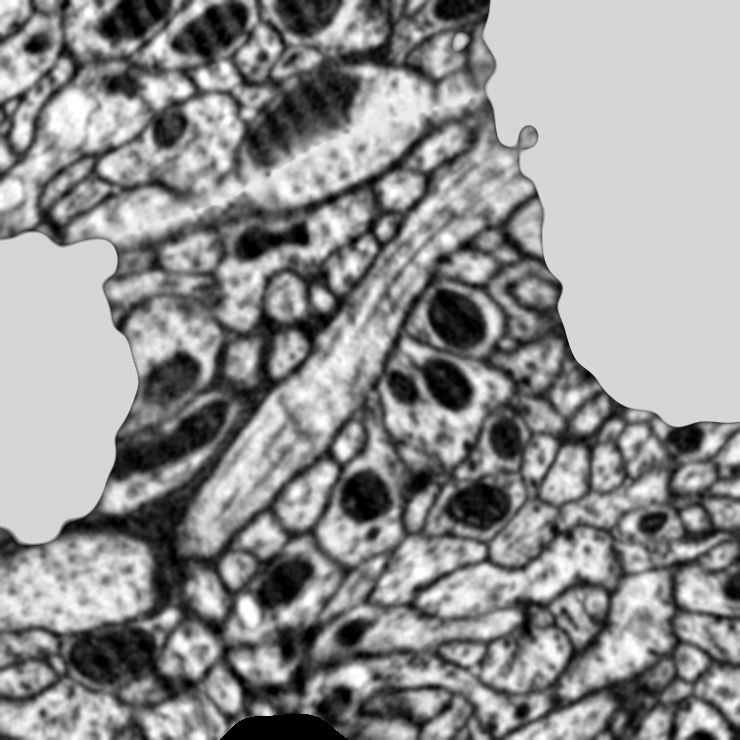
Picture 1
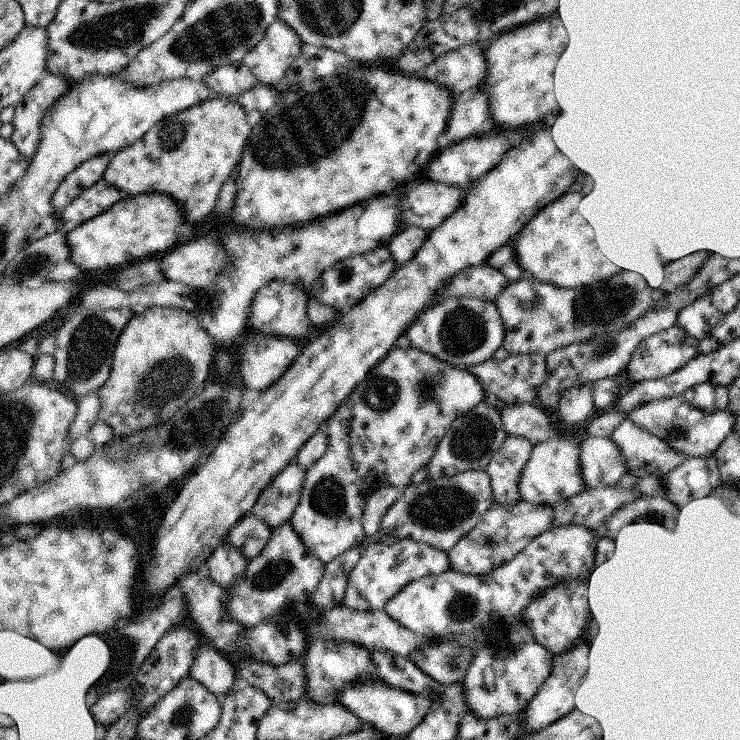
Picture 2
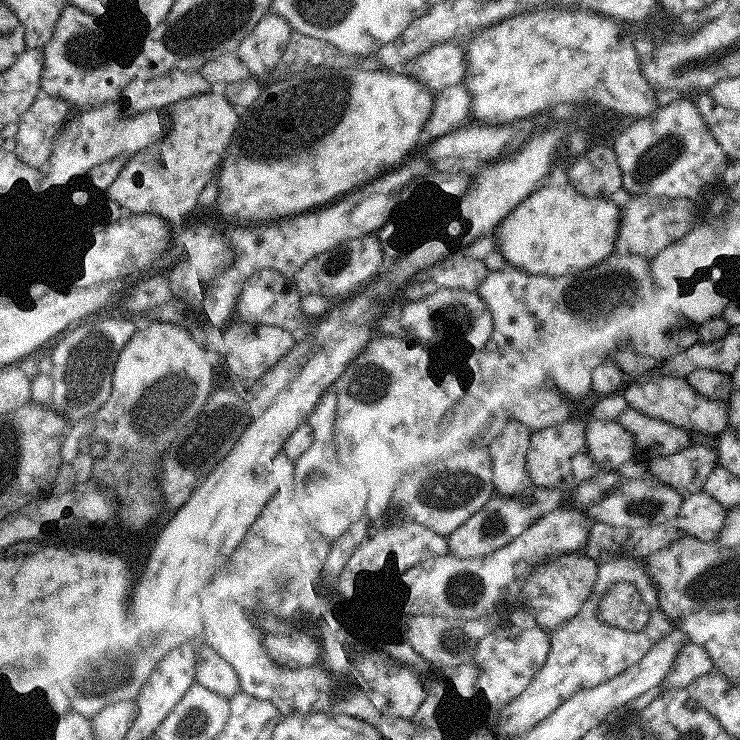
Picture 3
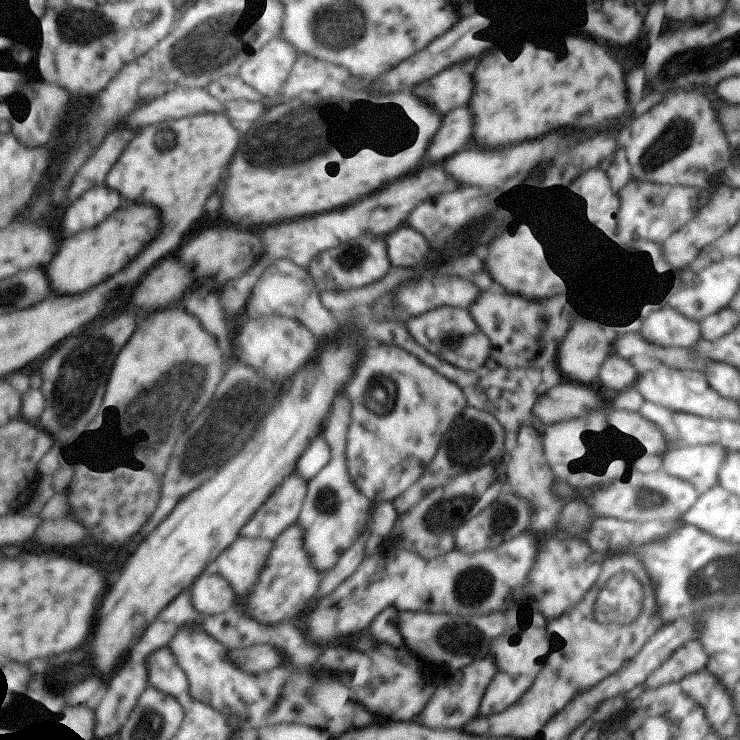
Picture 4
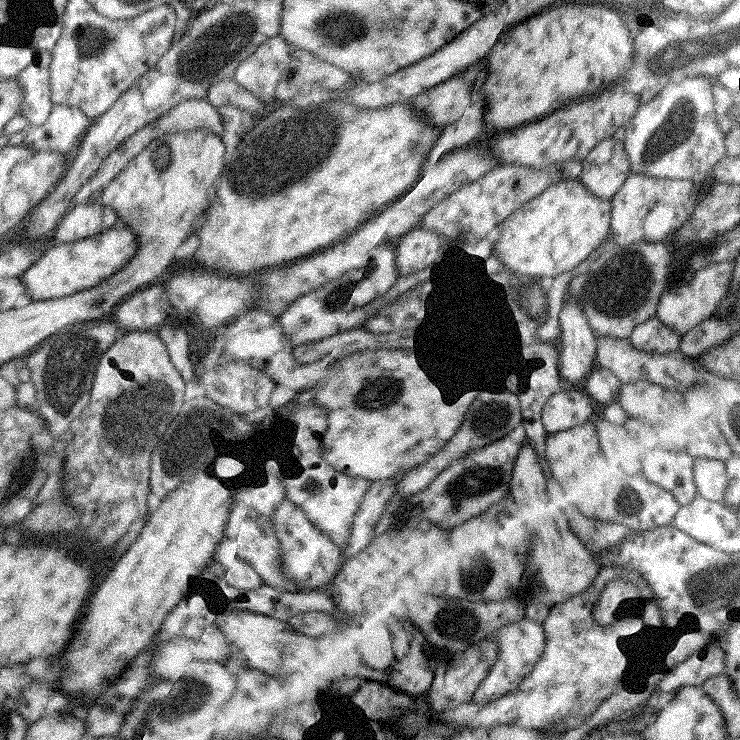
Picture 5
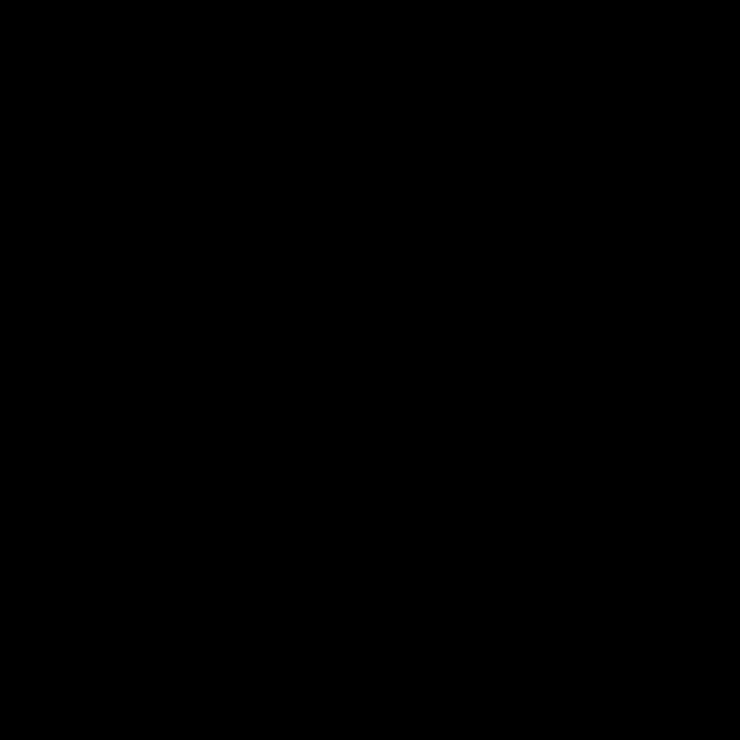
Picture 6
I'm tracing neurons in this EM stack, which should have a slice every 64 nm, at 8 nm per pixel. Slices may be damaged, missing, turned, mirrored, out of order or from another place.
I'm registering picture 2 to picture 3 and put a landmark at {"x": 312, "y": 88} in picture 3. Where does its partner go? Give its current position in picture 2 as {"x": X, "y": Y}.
{"x": 323, "y": 98}

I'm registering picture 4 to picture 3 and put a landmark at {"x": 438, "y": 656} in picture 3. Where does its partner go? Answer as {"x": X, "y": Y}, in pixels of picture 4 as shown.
{"x": 442, "y": 657}

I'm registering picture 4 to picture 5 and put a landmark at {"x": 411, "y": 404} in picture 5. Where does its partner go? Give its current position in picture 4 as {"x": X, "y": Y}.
{"x": 402, "y": 415}

